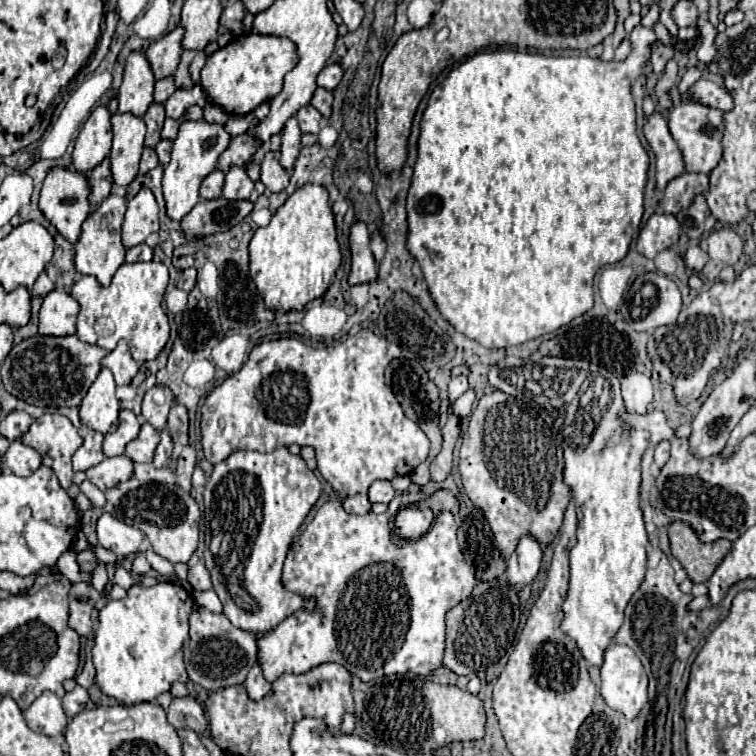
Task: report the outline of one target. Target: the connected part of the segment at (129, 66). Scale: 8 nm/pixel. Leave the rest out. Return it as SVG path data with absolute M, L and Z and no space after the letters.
M130 53L124 67L124 81L118 91L118 113L142 117L152 103L154 75L144 53Z

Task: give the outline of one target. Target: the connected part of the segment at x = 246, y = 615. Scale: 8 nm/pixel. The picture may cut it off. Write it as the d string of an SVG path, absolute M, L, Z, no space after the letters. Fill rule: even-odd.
M278 447L270 453L238 449L228 459L214 465L210 483L206 483L206 489L204 489L204 505L206 505L204 561L212 575L214 591L224 605L224 615L230 619L234 627L250 633L266 633L276 629L288 615L300 609L316 611L314 599L306 599L302 595L294 595L292 591L286 591L282 583L282 565L298 527L302 525L312 505L318 501L320 493L322 493L320 481L306 467L302 455L292 455L286 447ZM256 501L260 501L262 515L264 515L258 527L258 535L256 535Z

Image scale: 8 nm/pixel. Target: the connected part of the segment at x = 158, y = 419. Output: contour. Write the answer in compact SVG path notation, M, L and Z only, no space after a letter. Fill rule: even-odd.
M154 385L142 401L142 417L144 421L148 421L152 427L156 427L158 431L162 431L166 427L166 417L168 411L174 405L174 395L168 387L164 385Z

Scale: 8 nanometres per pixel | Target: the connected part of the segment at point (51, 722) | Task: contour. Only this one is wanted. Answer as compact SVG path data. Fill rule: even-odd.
M44 691L24 711L24 719L32 731L38 731L38 733L48 735L48 737L60 735L68 725L68 717L62 711L62 699L50 691Z

